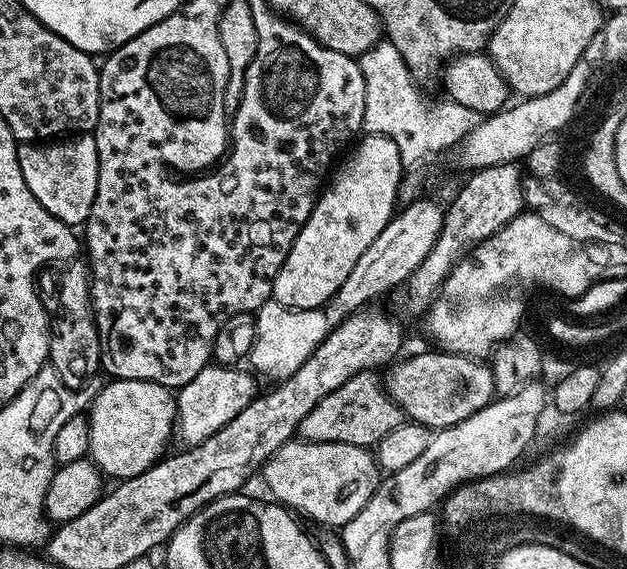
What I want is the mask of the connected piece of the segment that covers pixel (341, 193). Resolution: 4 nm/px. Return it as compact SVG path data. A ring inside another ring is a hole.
M362 135L340 164L332 173L327 187L317 197L317 205L313 207L307 222L299 230L279 274L275 274L272 299L280 302L284 308L319 308L328 304L329 299L339 290L339 286L347 282L347 274L351 274L351 269L354 268L355 262L359 262L363 250L367 250L367 246L371 246L371 242L379 238L379 230L383 230L383 226L387 226L387 222L395 215L395 209L399 204L403 165L399 146L391 142L391 138Z

